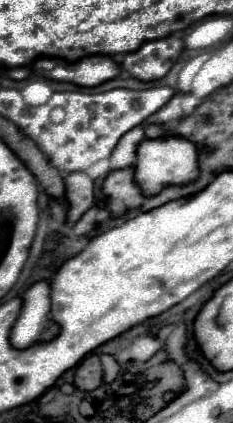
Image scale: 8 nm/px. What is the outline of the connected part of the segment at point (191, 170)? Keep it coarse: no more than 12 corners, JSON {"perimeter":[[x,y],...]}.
{"perimeter":[[181,137],[143,139],[143,195],[197,177],[199,149]]}

